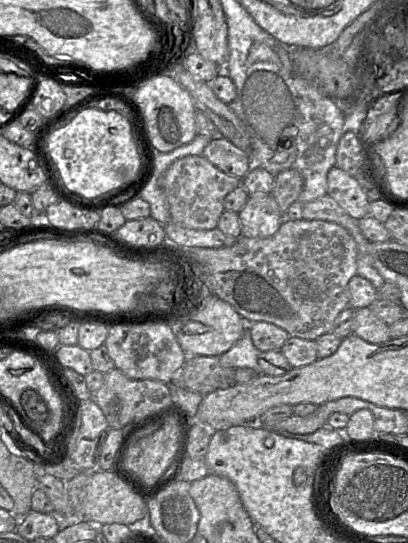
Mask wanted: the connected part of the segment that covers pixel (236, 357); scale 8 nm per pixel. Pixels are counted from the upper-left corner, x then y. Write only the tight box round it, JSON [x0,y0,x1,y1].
[219,322,260,373]

